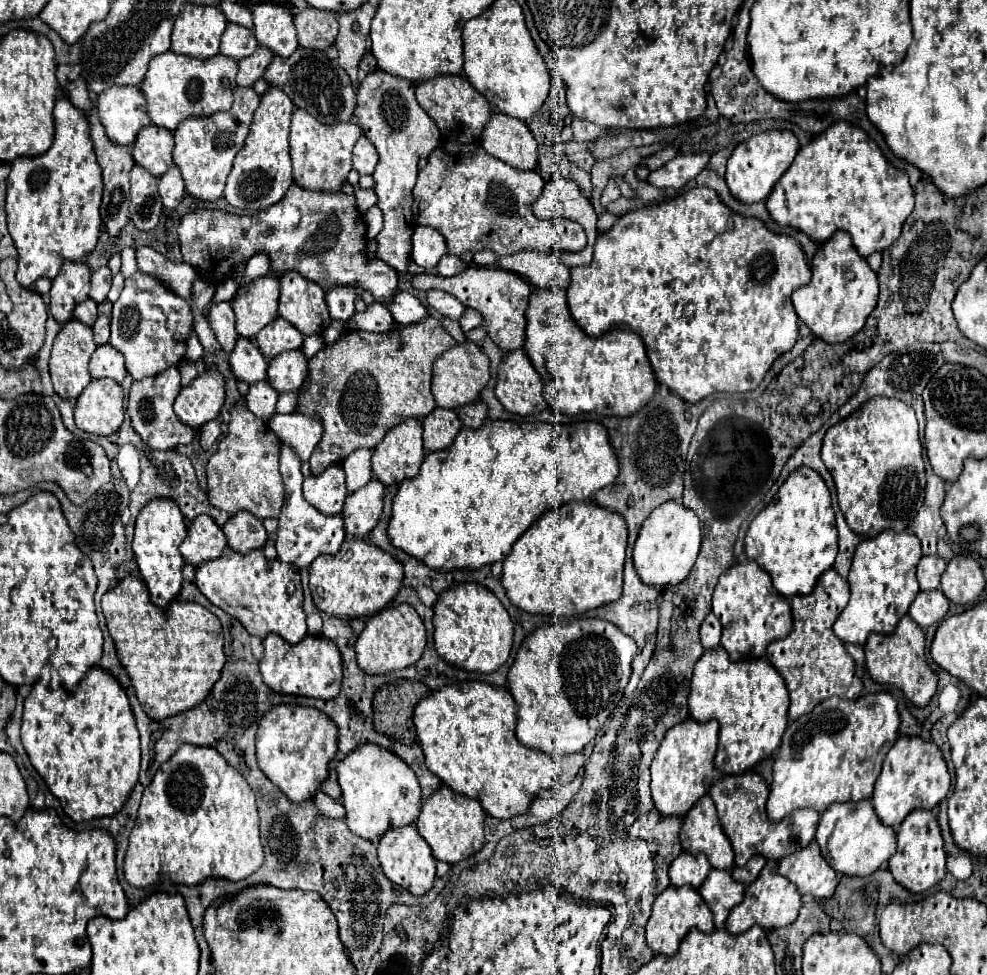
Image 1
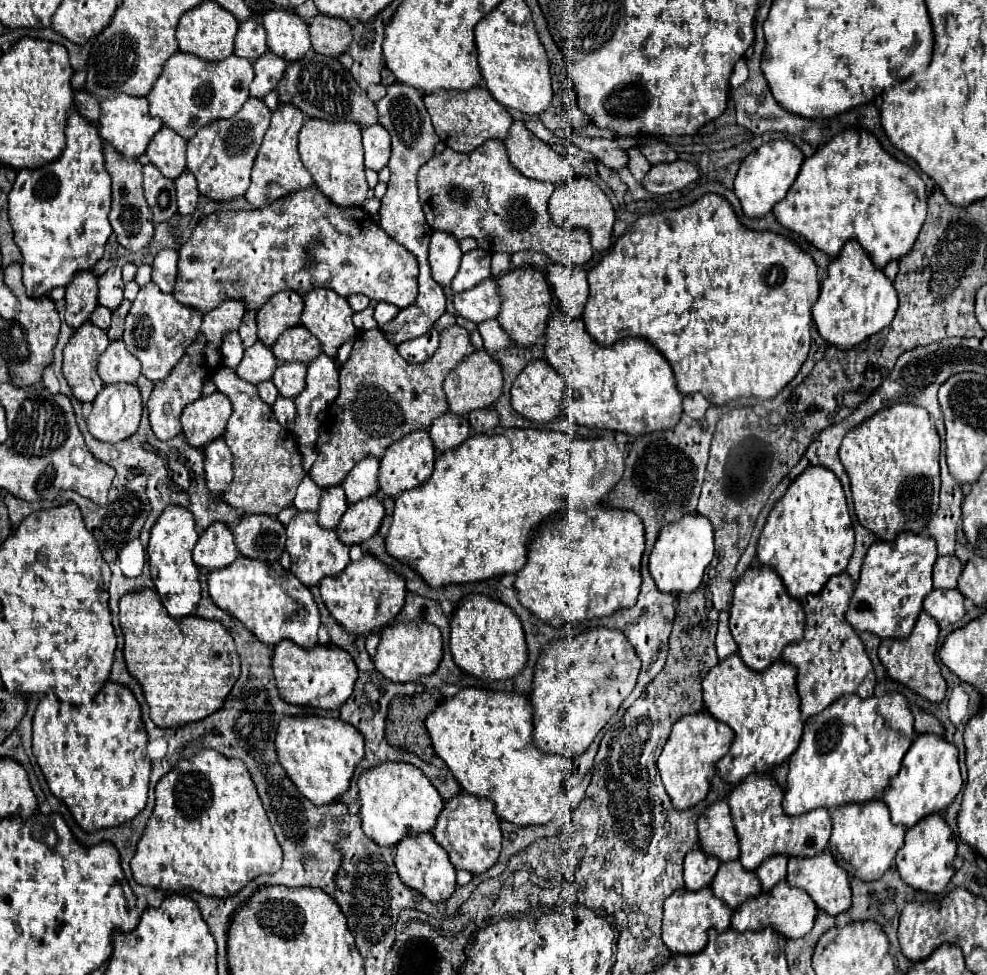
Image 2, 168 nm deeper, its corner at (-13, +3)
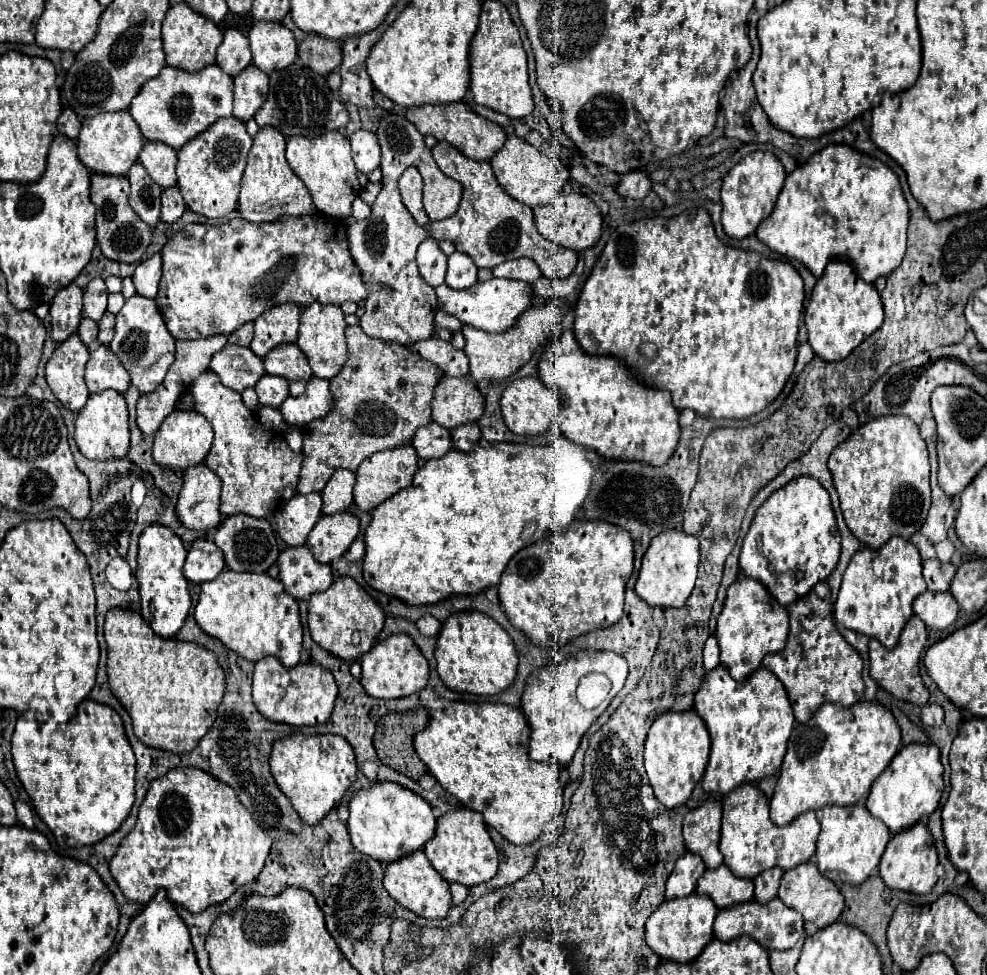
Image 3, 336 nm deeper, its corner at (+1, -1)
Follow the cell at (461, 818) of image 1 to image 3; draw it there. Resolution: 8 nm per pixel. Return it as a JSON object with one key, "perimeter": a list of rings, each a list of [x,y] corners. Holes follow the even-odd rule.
{"perimeter":[[[460,807],[448,811],[438,819],[436,835],[424,847],[426,857],[430,859],[432,867],[448,881],[448,883],[462,883],[462,885],[480,885],[492,879],[498,871],[498,851],[494,841],[490,839],[484,819],[480,813]]]}

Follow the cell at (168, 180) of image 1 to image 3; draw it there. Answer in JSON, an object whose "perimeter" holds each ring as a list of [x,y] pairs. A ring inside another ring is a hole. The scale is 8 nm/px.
{"perimeter":[[[168,187],[162,191],[162,213],[160,213],[160,221],[166,223],[174,223],[182,217],[182,213],[186,211],[186,203],[180,195],[180,191],[176,187]]]}

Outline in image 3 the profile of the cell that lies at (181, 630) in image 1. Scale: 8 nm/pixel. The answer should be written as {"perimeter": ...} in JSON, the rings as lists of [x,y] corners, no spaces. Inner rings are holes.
{"perimeter":[[[110,609],[106,613],[104,637],[108,643],[108,685],[112,695],[124,705],[132,717],[134,735],[140,743],[170,751],[170,753],[190,753],[198,739],[208,733],[218,715],[218,705],[224,697],[224,671],[216,661],[216,655],[202,645],[182,643],[176,639],[162,639],[152,633],[150,625],[140,613],[130,609]]]}

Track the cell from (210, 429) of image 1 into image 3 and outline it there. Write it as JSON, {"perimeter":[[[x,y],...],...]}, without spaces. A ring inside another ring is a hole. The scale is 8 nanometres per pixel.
{"perimeter":[[[204,463],[184,471],[184,483],[182,483],[182,489],[178,495],[178,503],[176,503],[176,515],[178,515],[180,523],[184,527],[196,529],[196,531],[208,531],[208,529],[218,527],[222,521],[222,515],[218,511],[220,491],[222,491],[222,483],[220,483],[218,475],[212,473]]]}

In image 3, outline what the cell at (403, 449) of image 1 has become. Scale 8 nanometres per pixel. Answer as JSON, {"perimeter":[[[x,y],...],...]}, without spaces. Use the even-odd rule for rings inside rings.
{"perimeter":[[[412,445],[398,447],[398,449],[388,449],[388,451],[378,451],[376,455],[370,455],[360,463],[356,471],[356,483],[354,483],[354,503],[360,511],[372,511],[392,495],[396,495],[400,489],[408,487],[412,483],[412,477],[418,469],[418,455]]]}

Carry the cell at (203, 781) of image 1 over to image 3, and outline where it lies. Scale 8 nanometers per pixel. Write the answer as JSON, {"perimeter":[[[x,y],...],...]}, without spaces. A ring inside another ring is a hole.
{"perimeter":[[[180,767],[150,783],[146,799],[140,805],[136,827],[110,859],[110,873],[128,901],[146,905],[158,889],[164,889],[172,903],[182,905],[192,913],[200,913],[210,905],[224,903],[238,887],[256,879],[268,859],[270,845],[270,835],[254,823],[232,787],[200,769]]]}

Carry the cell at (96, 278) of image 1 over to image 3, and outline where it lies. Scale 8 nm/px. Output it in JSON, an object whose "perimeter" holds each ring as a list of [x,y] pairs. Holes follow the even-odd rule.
{"perimeter":[[[100,277],[92,279],[88,289],[84,291],[82,317],[98,321],[104,315],[104,311],[106,311],[106,297],[108,297],[108,289],[104,285],[104,279],[100,279]]]}

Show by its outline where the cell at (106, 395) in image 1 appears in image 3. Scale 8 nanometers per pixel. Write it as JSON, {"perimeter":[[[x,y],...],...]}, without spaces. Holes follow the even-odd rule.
{"perimeter":[[[104,391],[90,395],[84,409],[80,409],[76,419],[76,433],[74,441],[88,459],[106,461],[106,459],[122,459],[128,455],[130,449],[130,429],[128,429],[128,409],[126,401],[116,391]]]}

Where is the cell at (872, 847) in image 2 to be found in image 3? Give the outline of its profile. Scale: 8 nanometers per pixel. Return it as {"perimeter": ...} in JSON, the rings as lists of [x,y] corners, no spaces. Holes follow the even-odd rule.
{"perimeter":[[[864,803],[852,807],[824,807],[820,819],[822,831],[816,843],[816,865],[834,883],[860,885],[880,863],[890,841],[890,831],[880,819],[874,819]]]}

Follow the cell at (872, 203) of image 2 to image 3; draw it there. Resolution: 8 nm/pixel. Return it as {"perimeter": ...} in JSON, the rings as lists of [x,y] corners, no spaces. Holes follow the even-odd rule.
{"perimeter":[[[828,145],[786,177],[778,203],[772,215],[760,223],[756,237],[772,251],[804,263],[814,277],[820,277],[832,259],[840,259],[850,263],[866,283],[874,283],[878,277],[890,275],[902,263],[906,253],[908,219],[908,203],[894,171],[890,171],[882,161],[872,159],[852,147]]]}

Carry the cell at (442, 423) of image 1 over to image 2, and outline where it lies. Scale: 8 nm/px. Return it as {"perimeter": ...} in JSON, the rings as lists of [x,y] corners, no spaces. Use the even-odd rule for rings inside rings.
{"perimeter":[[[448,411],[430,425],[428,433],[436,449],[448,451],[448,449],[456,449],[460,443],[464,443],[470,437],[470,423],[466,415],[462,417]]]}

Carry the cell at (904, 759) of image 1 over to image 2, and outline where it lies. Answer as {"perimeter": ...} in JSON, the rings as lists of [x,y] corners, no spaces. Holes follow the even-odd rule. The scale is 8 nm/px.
{"perimeter":[[[918,735],[910,751],[902,759],[902,767],[884,789],[884,803],[890,809],[892,821],[904,827],[916,825],[922,817],[944,811],[960,793],[962,777],[958,767],[958,749],[940,735]]]}

